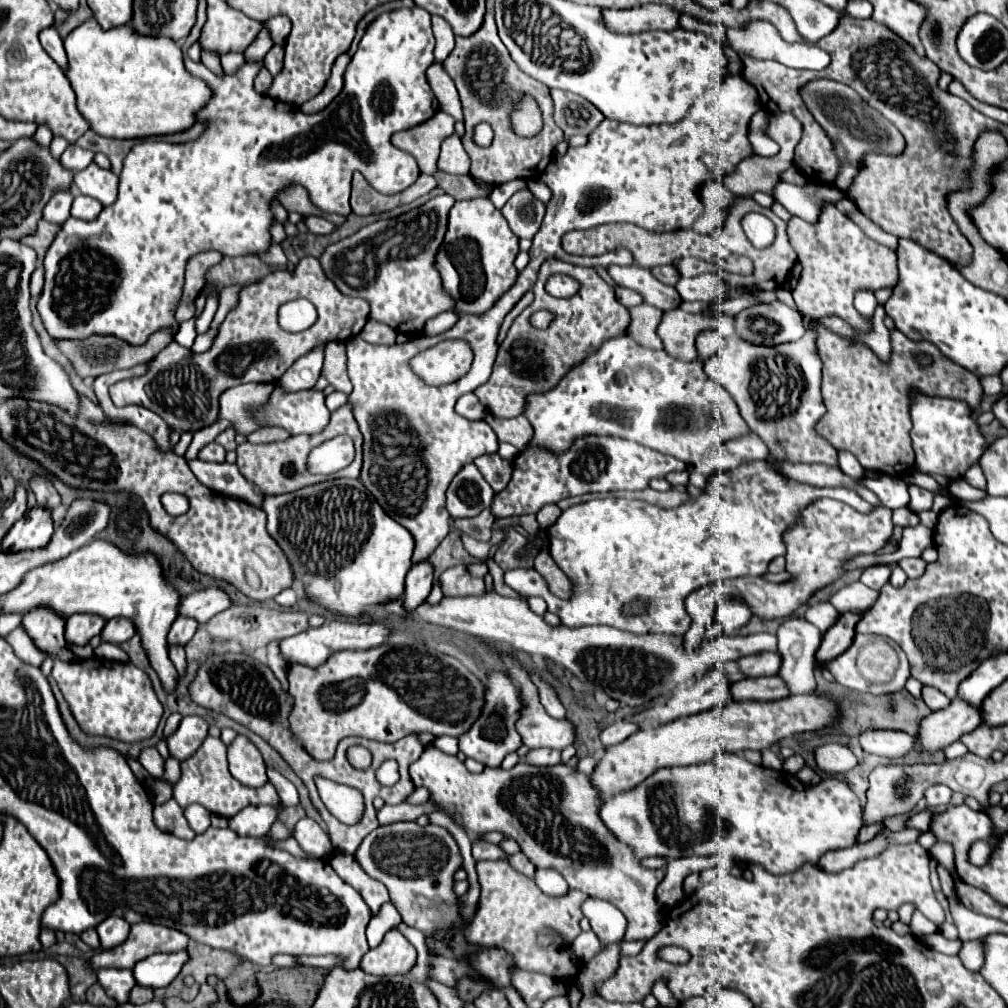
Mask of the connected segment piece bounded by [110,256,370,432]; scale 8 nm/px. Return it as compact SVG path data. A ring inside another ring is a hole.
M302 258L294 270L276 270L264 280L246 284L238 306L218 326L210 350L192 354L188 348L168 344L152 362L146 376L120 380L110 388L116 406L140 404L166 418L166 424L178 432L196 432L202 426L218 420L218 394L242 382L276 382L300 356L308 354L314 346L330 340L344 342L360 334L368 320L368 306L362 298L344 296L336 290L334 282L324 274L318 258ZM296 298L312 300L318 310L314 326L300 334L284 332L278 324L278 308Z

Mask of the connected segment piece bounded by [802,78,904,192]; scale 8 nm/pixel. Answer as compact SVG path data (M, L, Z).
M816 80L802 88L802 98L808 106L808 110L814 114L818 124L828 132L834 150L842 162L840 178L838 178L838 190L846 192L854 178L862 170L862 160L866 154L890 154L898 156L904 150L904 138L898 132L898 128L886 120L878 110L874 110L874 130L872 130L872 106L868 106L850 86L838 84L834 80Z

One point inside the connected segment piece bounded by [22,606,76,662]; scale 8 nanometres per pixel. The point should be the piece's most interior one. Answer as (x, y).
(46, 627)

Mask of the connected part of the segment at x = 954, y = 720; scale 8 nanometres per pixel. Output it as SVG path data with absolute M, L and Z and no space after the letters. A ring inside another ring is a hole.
M954 698L948 708L932 712L920 722L920 744L922 750L942 750L956 742L962 734L976 730L984 722L982 710L968 704L962 698Z

